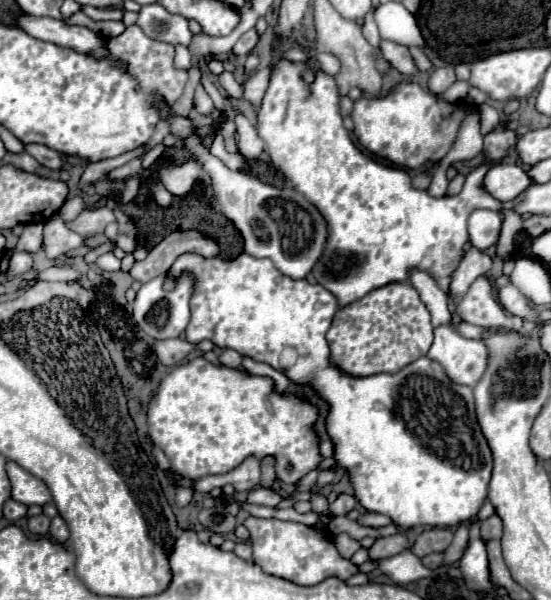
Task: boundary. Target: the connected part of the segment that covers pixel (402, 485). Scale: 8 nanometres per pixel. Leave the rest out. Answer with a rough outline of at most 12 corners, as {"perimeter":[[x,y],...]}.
{"perimeter":[[181,255],[193,345],[309,383],[367,511],[477,519],[493,457],[429,357],[345,375],[337,299],[271,259]]}

